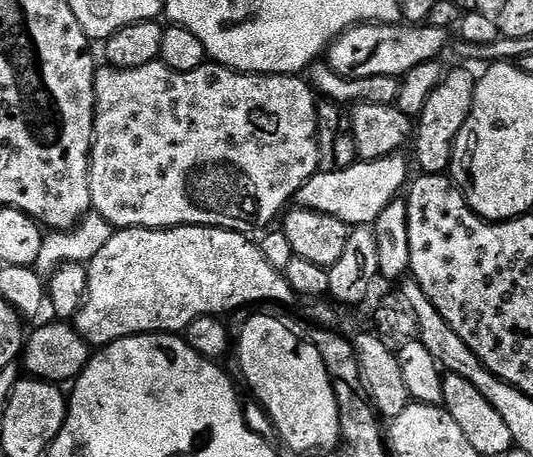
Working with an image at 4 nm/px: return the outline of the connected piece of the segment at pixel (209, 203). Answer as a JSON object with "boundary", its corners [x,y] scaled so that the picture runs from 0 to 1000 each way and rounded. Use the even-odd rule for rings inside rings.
{"boundary":[[[302,131],[285,133],[251,151],[184,149],[178,164],[182,258],[174,271],[174,346],[167,352],[171,392],[173,464],[193,470],[223,501],[326,501],[338,492],[394,492],[405,501],[439,501],[443,510],[473,512],[473,501],[497,505],[512,481],[537,464],[557,420],[598,374],[598,322],[595,319],[595,223],[591,197],[565,164],[531,160],[447,160],[424,142],[386,138],[366,155],[338,160],[321,155]]]}

